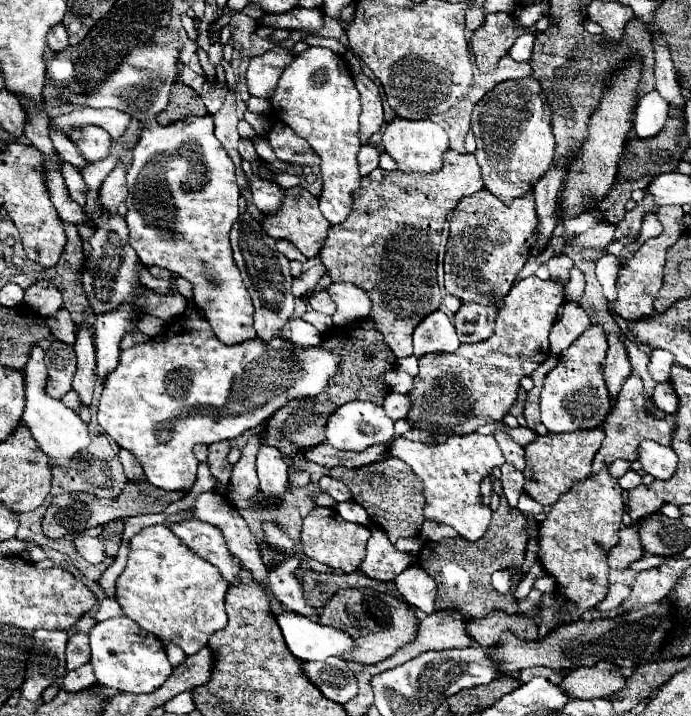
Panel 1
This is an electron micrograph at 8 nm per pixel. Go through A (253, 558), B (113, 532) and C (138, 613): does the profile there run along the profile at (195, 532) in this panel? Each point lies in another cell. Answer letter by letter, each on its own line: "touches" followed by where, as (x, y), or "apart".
A: touches (221, 538)
B: apart
C: touches (199, 555)

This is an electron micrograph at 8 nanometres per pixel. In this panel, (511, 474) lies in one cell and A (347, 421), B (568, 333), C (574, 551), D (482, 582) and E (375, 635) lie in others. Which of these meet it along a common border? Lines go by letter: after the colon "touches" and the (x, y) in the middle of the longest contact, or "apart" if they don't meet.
A: apart
B: apart
C: apart
D: touches (507, 503)
E: apart

